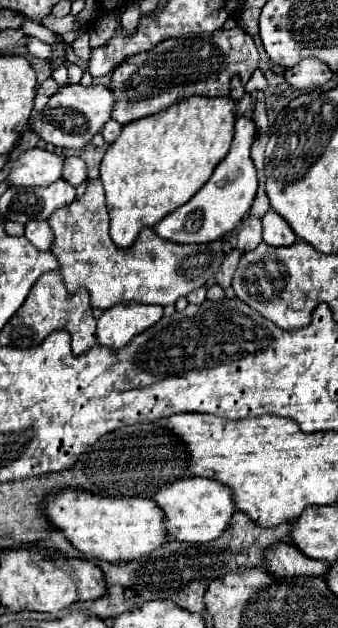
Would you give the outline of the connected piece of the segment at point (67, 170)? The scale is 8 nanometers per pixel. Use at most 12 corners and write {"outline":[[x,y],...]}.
{"outline":[[66,157],[62,179],[72,187],[86,181],[86,163]]}

